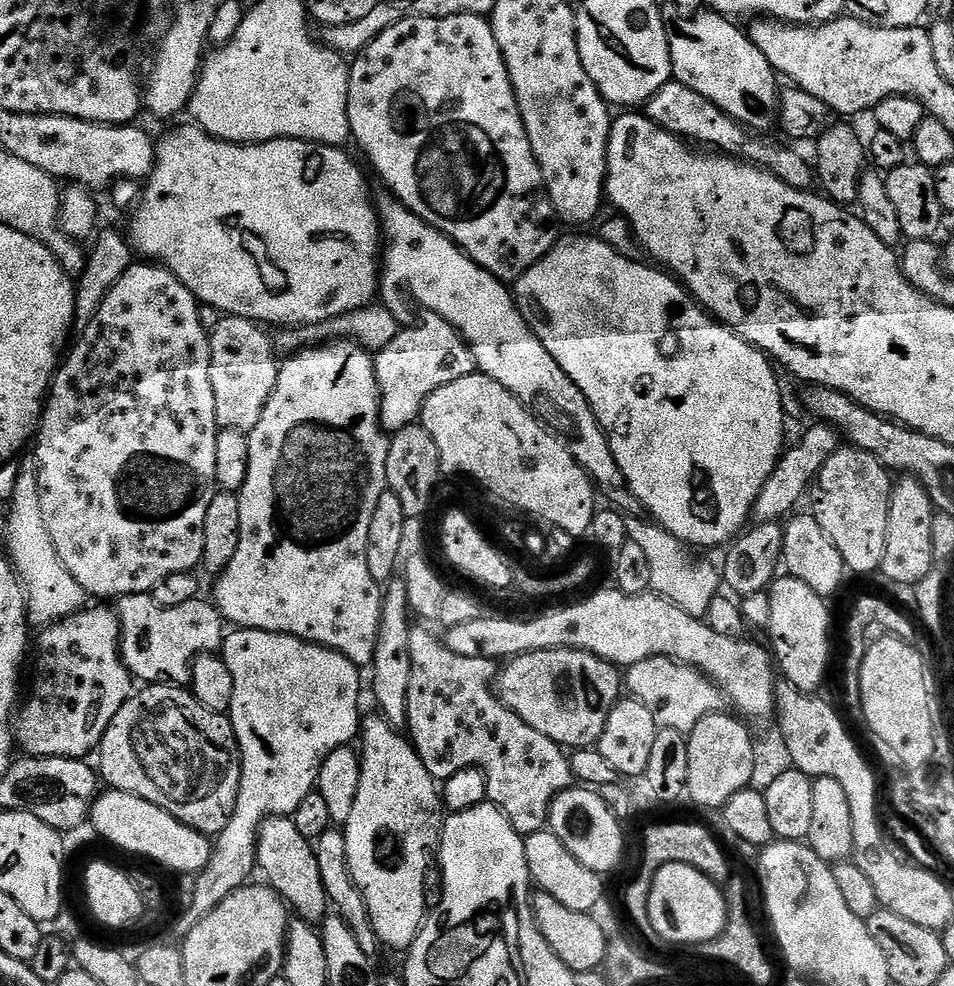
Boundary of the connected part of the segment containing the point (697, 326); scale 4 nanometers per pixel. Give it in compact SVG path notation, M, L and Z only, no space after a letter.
M565 235L557 240L555 246L537 264L530 266L526 274L519 276L514 281L516 306L542 342L542 346L550 350L554 362L558 362L558 366L562 366L565 374L576 383L578 390L586 394L610 442L610 450L614 450L614 458L618 458L618 466L622 466L622 474L626 474L626 482L632 493L640 500L645 513L669 534L676 536L681 545L697 544L700 548L716 548L719 544L727 545L745 531L744 523L747 520L749 523L753 515L759 492L770 478L771 472L775 470L786 448L786 443L784 444L784 400L780 397L780 384L776 381L777 369L773 361L759 348L746 343L737 332L733 332L731 328L725 328L719 320L699 307L688 289L667 271L651 263L648 263L649 265L639 264L638 261L623 256L618 249L611 248L606 241L595 240L595 235L589 235Z

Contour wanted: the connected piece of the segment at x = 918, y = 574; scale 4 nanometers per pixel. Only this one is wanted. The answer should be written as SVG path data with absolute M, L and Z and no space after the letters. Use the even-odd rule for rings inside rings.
M904 476L893 487L890 514L886 518L886 554L880 563L880 572L892 584L915 586L934 569L934 518L936 507L930 494L912 476Z

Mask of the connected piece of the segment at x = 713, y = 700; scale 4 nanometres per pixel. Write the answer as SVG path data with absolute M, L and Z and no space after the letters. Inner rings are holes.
M664 656L646 658L631 665L626 672L626 688L633 697L654 714L657 729L669 728L689 733L711 712L721 711L722 693L703 672L691 668L689 664L680 664L676 660L667 660Z

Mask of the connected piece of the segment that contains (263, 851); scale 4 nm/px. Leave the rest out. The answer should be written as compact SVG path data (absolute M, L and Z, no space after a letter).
M271 816L260 825L260 837L256 843L256 863L264 871L263 879L289 905L301 920L316 926L329 915L330 901L318 868L318 858L313 841L302 838L298 826L286 816Z

